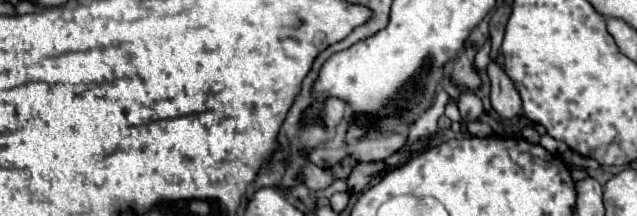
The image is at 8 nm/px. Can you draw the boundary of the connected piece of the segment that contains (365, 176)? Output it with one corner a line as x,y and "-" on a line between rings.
378,161
375,164
359,162
347,180
348,190
352,193
362,192
373,179
373,175
384,169
383,161

